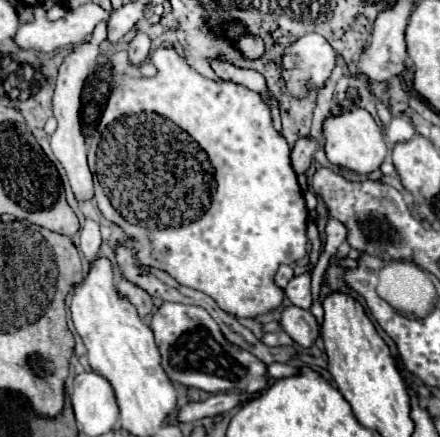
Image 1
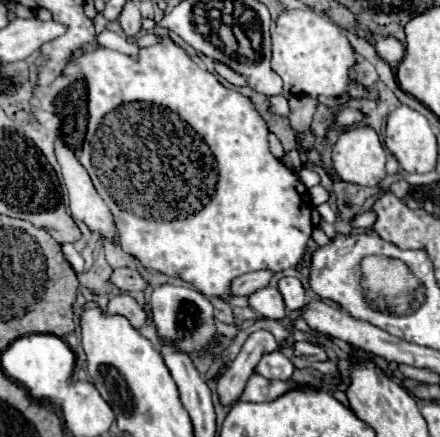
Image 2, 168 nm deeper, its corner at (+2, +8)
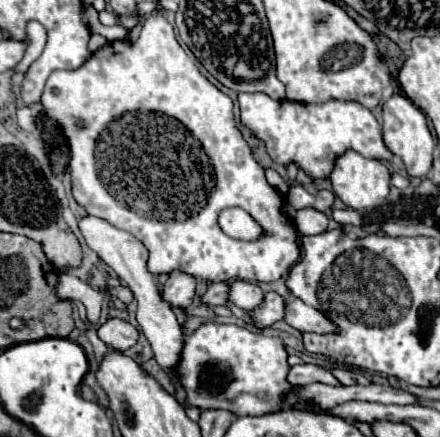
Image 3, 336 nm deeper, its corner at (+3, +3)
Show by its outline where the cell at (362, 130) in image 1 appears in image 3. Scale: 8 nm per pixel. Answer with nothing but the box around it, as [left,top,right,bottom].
[329,149,389,211]

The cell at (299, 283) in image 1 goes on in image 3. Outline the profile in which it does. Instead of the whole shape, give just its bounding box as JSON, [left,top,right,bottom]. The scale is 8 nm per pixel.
[251,291,287,327]

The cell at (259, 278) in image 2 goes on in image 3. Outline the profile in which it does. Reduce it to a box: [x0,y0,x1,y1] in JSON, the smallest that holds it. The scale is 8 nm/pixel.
[203,283,229,305]

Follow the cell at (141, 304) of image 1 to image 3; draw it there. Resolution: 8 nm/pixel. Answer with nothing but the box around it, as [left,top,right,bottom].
[97,319,139,351]

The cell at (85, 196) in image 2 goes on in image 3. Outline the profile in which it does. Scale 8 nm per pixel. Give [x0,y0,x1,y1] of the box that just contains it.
[79,215,201,421]

